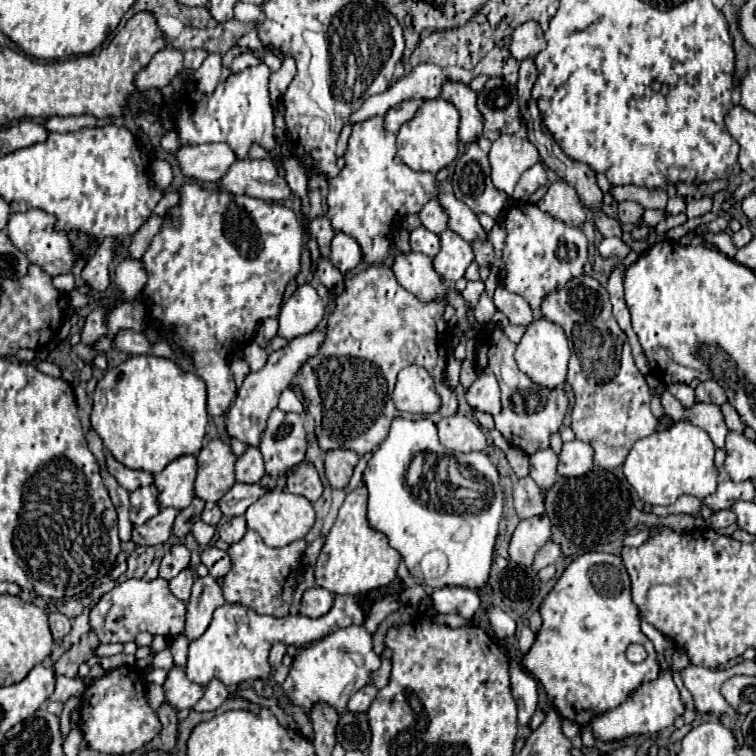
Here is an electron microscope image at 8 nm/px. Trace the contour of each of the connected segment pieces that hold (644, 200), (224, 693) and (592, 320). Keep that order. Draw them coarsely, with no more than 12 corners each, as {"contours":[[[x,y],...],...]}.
{"contours":[[[614,186],[614,200],[634,200],[642,208],[664,210],[668,194],[662,188]],[[220,680],[206,686],[194,706],[196,712],[214,712],[228,698],[228,688]],[[572,278],[542,312],[572,342],[570,428],[612,470],[656,432],[608,292]]]}

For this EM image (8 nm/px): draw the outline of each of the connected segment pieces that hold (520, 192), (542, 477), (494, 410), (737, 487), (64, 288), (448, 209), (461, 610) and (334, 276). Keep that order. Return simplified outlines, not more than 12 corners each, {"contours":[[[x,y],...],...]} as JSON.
{"contours":[[[538,162],[520,176],[512,198],[528,202],[546,184]],[[546,448],[530,456],[530,476],[540,488],[556,482],[558,456]],[[482,374],[466,390],[476,412],[496,416],[500,390],[494,376]],[[722,480],[706,496],[712,512],[730,508],[738,500],[752,500],[752,482]],[[60,274],[54,278],[60,292],[72,292],[76,288],[74,276]],[[454,194],[436,198],[448,228],[466,242],[486,238],[476,214]],[[454,586],[432,594],[440,614],[472,618],[480,608],[474,590]],[[318,258],[316,276],[326,288],[334,288],[342,274],[326,258]]]}

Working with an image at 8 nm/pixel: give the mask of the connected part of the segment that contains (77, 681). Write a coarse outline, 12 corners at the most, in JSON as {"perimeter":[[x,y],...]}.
{"perimeter":[[56,676],[56,690],[50,698],[66,702],[80,696],[84,679]]}

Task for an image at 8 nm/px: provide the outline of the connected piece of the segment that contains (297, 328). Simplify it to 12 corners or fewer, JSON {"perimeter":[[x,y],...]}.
{"perimeter":[[312,284],[282,304],[278,336],[294,340],[318,328],[326,304]]}

